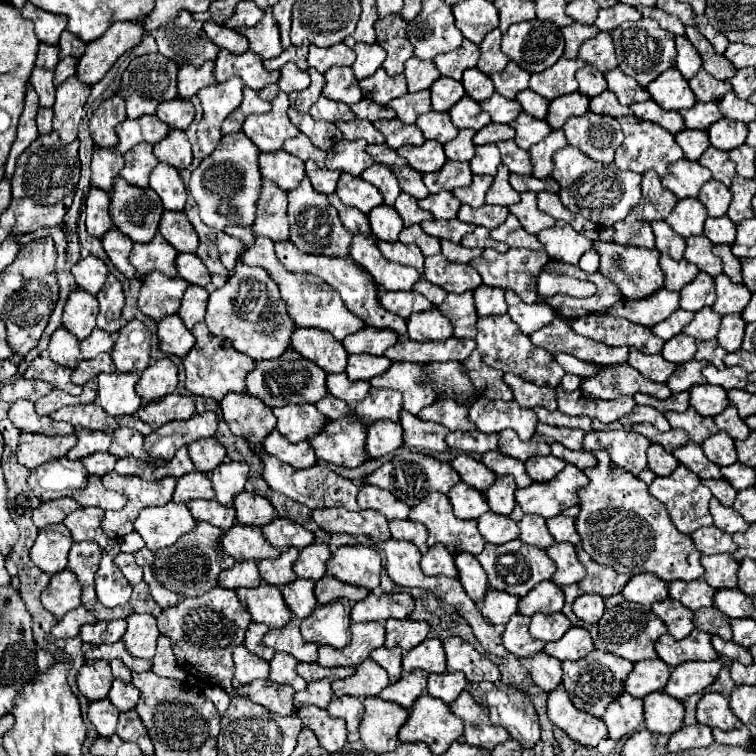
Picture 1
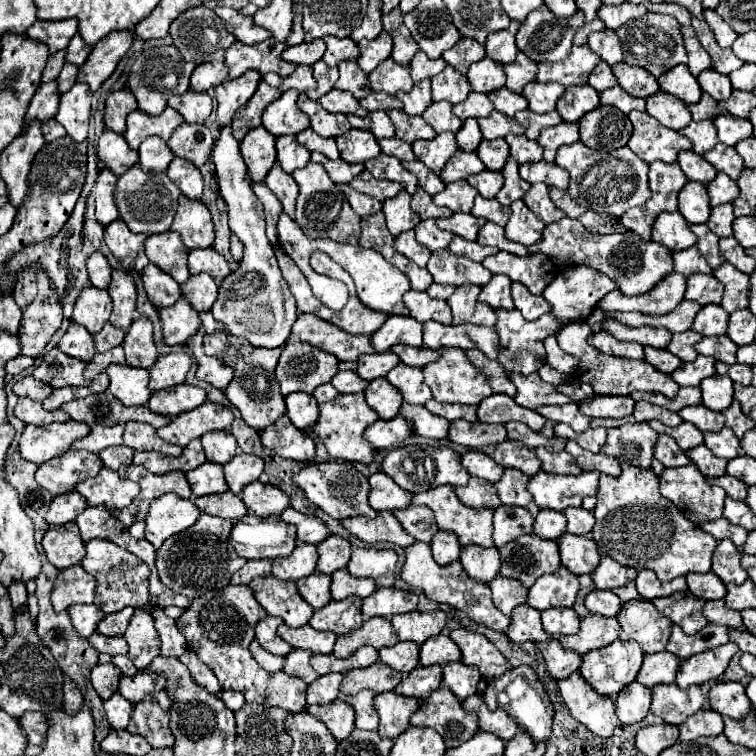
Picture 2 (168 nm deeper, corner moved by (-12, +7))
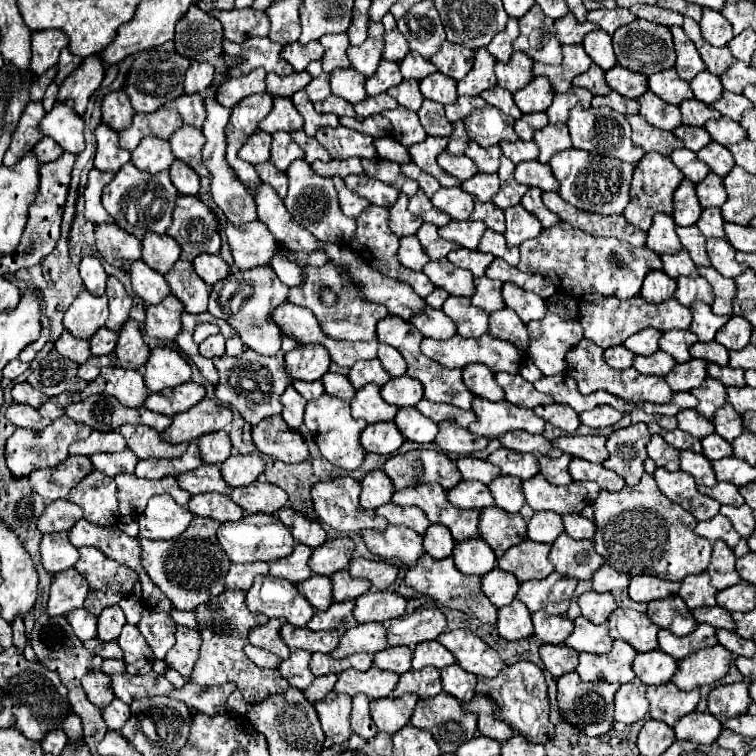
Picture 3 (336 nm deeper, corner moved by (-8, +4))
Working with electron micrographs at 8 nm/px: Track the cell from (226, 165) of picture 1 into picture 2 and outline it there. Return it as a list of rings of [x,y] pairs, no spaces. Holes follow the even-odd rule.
[[[264,127],[248,131],[244,141],[240,143],[242,157],[248,167],[248,179],[250,181],[262,181],[268,173],[268,169],[276,161],[276,137],[270,135]]]

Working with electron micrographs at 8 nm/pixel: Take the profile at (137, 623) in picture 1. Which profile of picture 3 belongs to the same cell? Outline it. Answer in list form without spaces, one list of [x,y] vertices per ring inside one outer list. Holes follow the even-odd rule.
[[[124,624],[118,644],[124,650],[124,662],[128,674],[148,674],[152,670],[152,660],[154,660],[152,648],[140,634],[138,626]]]

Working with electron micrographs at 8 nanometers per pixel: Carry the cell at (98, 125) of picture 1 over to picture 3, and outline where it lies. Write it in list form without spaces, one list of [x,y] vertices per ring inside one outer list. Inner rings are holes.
[[[116,90],[104,96],[102,100],[102,122],[108,124],[112,130],[120,132],[126,130],[128,124],[132,124],[134,108],[130,106],[130,100],[124,90]]]

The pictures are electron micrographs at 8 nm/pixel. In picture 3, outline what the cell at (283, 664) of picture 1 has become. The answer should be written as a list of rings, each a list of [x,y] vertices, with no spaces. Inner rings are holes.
[[[294,650],[288,660],[282,660],[282,664],[280,664],[278,670],[280,670],[280,674],[282,674],[292,686],[304,690],[304,688],[308,688],[308,686],[312,684],[312,680],[314,680],[314,674],[310,672],[308,664],[310,664],[310,652],[306,652],[306,650]]]

